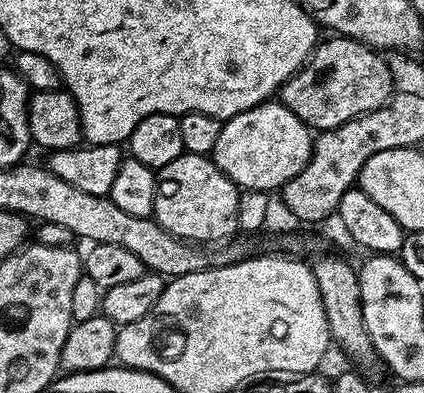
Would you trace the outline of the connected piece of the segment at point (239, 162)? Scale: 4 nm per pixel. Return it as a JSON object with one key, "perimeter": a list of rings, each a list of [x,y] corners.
{"perimeter":[[[278,102],[258,104],[223,121],[221,135],[213,153],[216,166],[241,190],[261,190],[271,194],[282,189],[305,166],[311,157],[312,129]]]}

